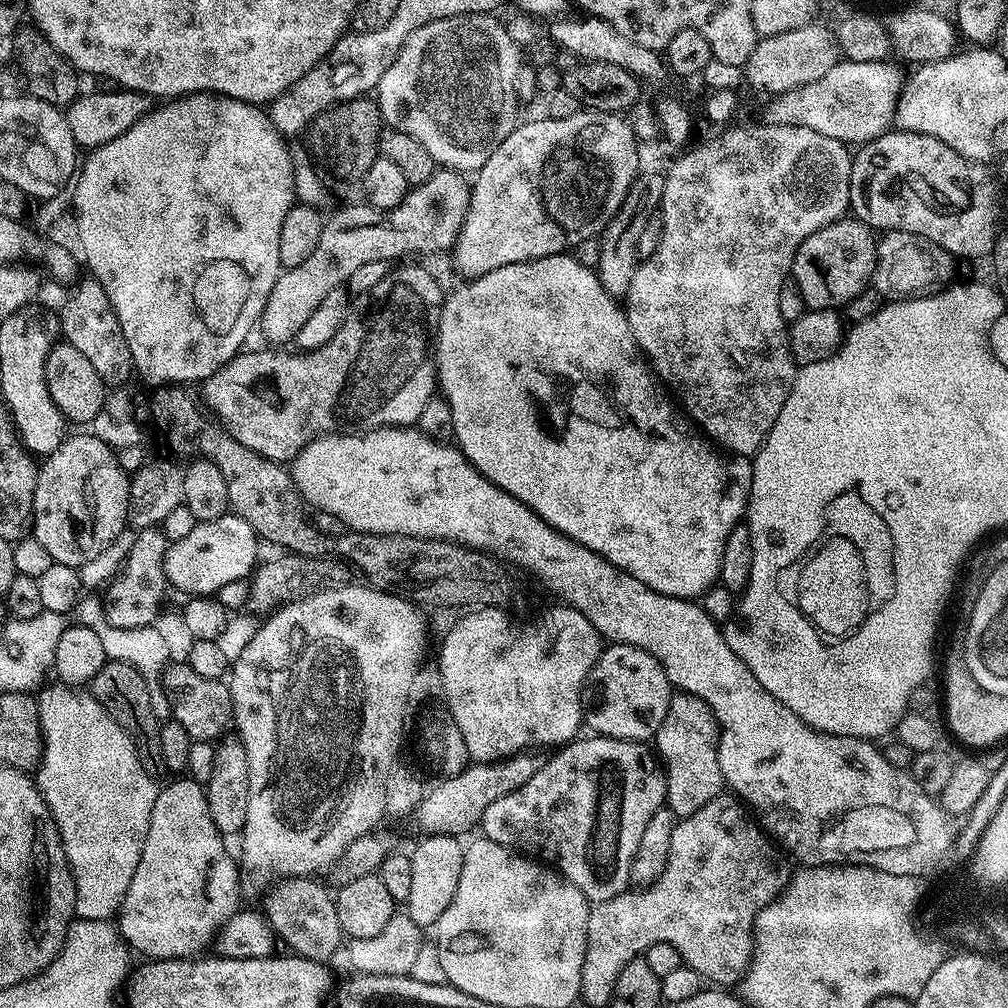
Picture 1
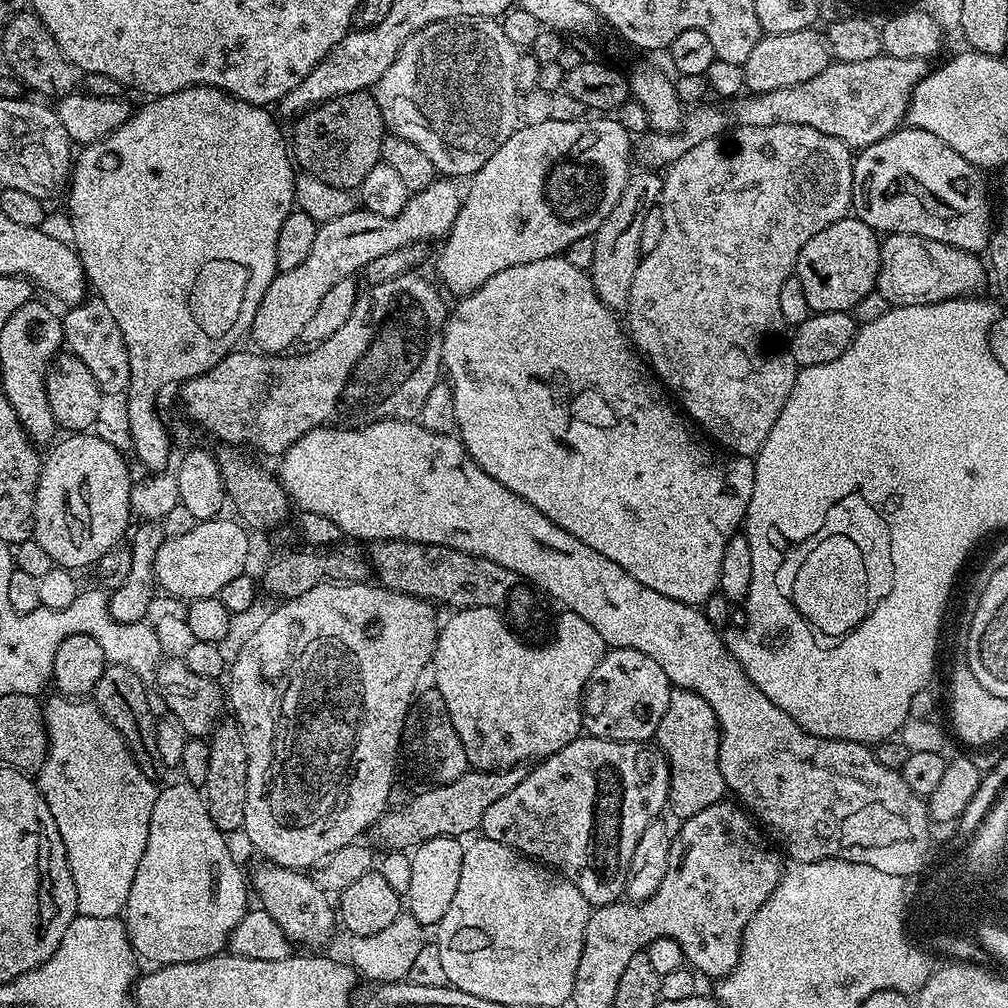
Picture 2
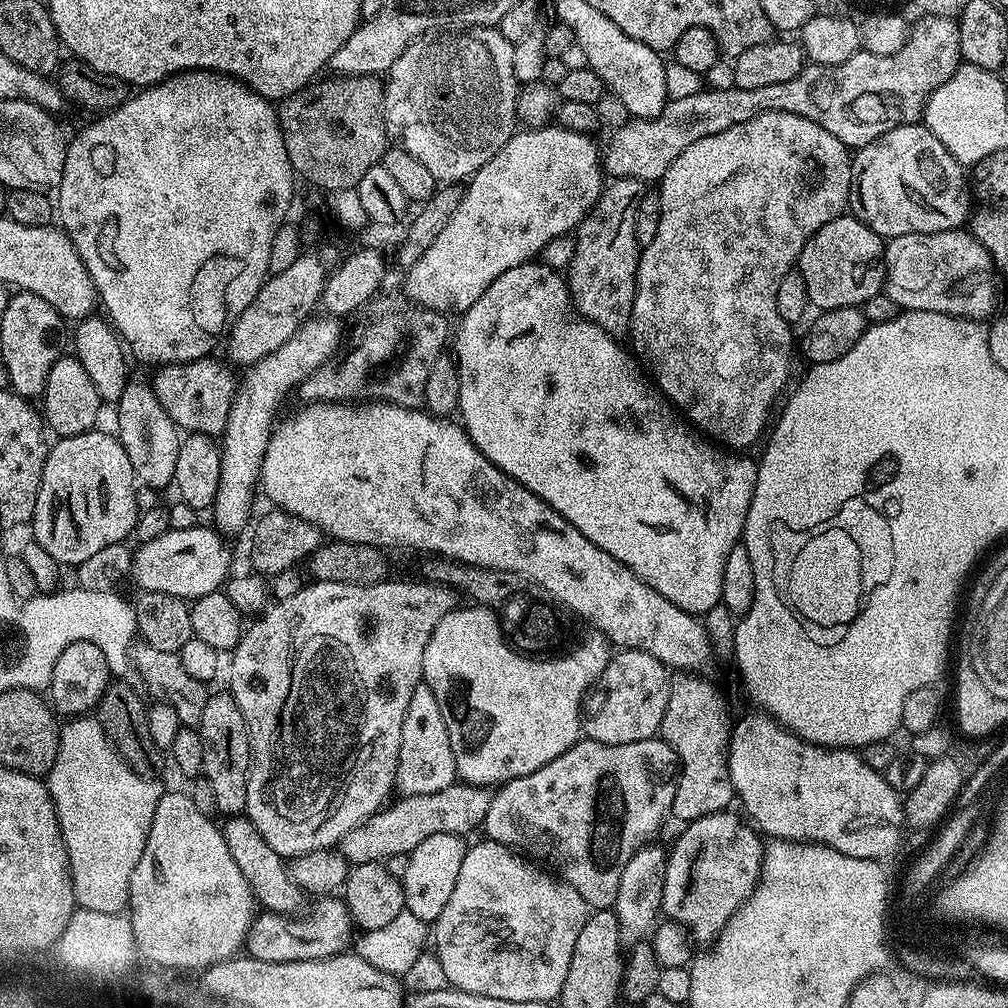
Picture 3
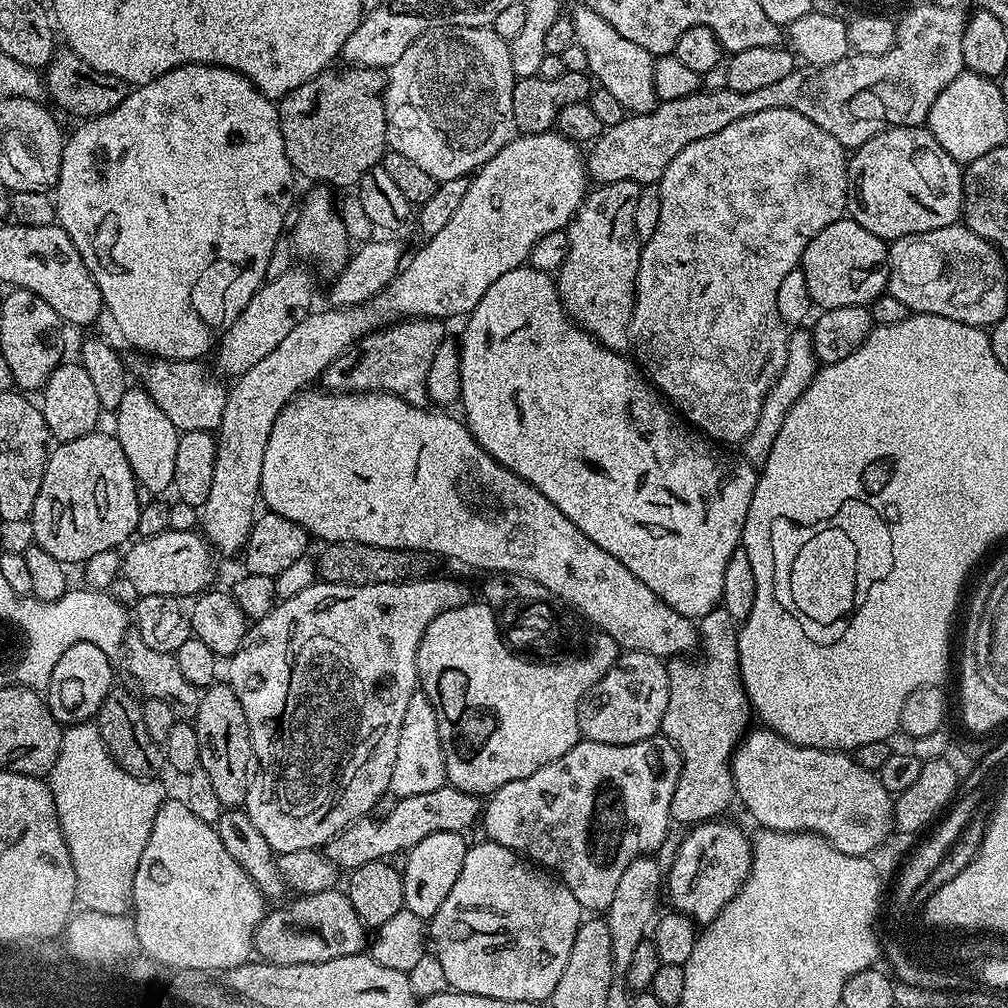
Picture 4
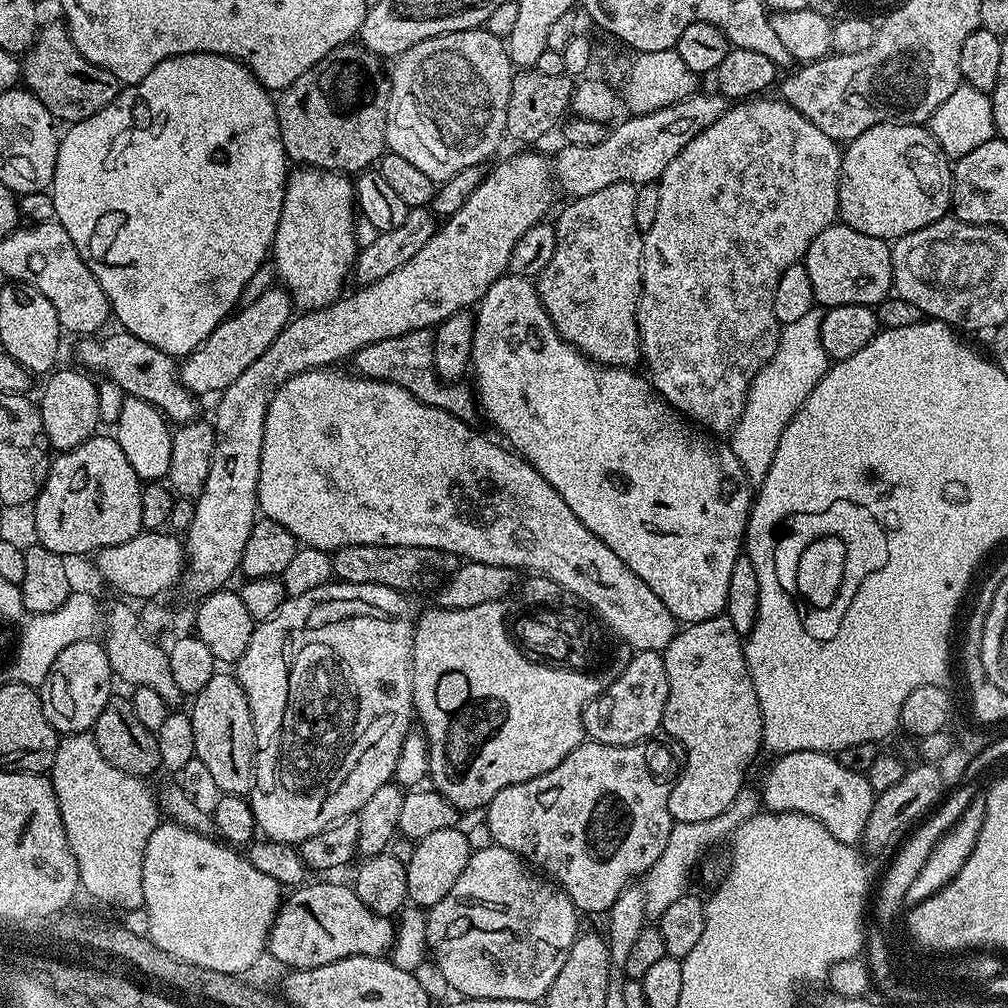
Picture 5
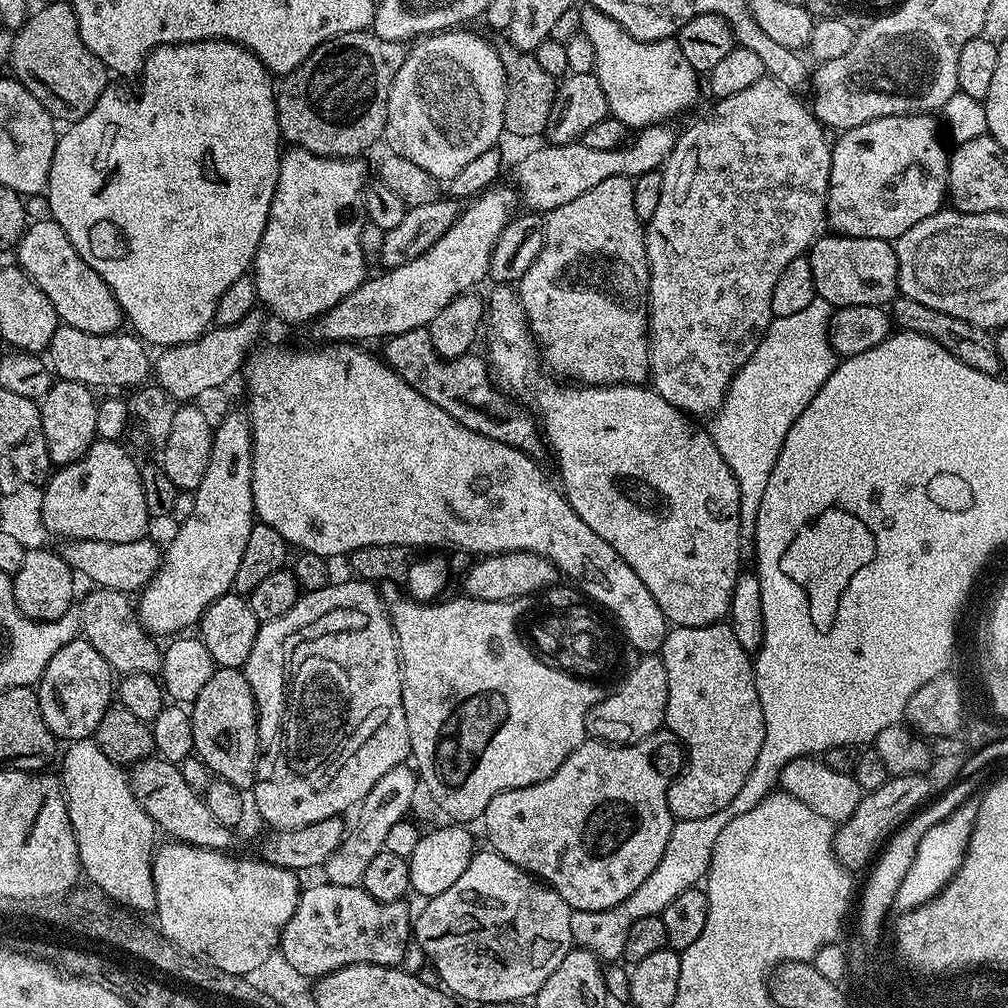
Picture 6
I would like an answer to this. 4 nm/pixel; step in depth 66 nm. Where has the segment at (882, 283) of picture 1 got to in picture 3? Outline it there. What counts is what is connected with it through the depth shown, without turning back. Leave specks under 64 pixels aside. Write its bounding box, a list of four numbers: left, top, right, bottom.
[883,231,998,318]

